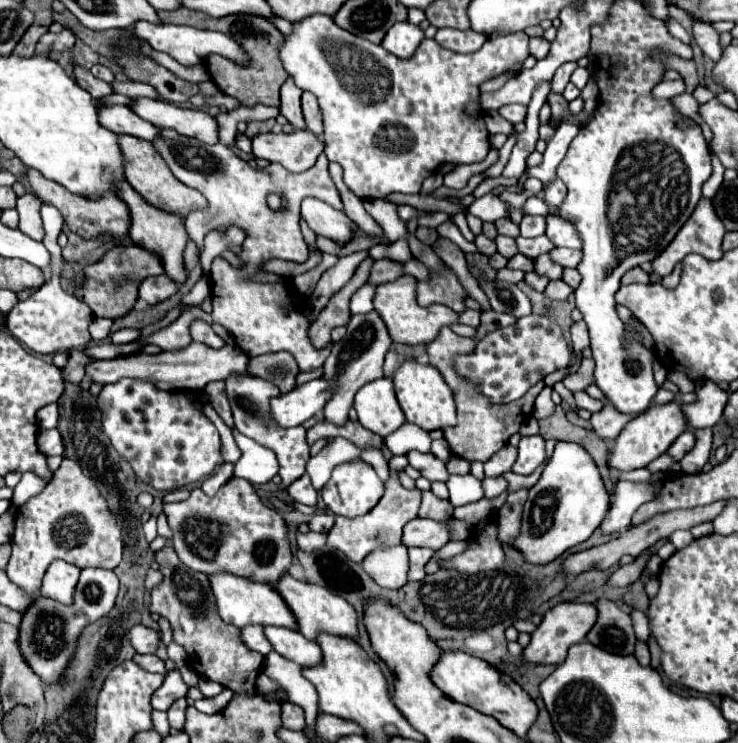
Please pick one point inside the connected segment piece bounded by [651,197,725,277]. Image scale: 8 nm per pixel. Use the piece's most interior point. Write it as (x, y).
(702, 234)

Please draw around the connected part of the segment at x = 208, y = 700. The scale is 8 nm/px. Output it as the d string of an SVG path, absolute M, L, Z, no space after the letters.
M219 693L219 695L215 695L215 697L203 697L203 699L197 699L197 701L195 701L195 709L209 715L209 713L219 713L219 711L223 711L227 703L229 703L229 701L225 699L225 695Z

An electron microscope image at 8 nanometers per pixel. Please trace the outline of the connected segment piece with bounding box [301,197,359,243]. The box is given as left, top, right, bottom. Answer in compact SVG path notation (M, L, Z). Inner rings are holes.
M313 197L301 203L301 215L317 235L339 243L349 243L359 229L343 211Z

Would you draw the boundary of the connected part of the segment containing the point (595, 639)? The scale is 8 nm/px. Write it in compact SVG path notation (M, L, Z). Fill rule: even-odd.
M597 599L595 607L597 621L587 633L587 641L617 655L631 655L637 641L631 627L631 617L609 599Z

